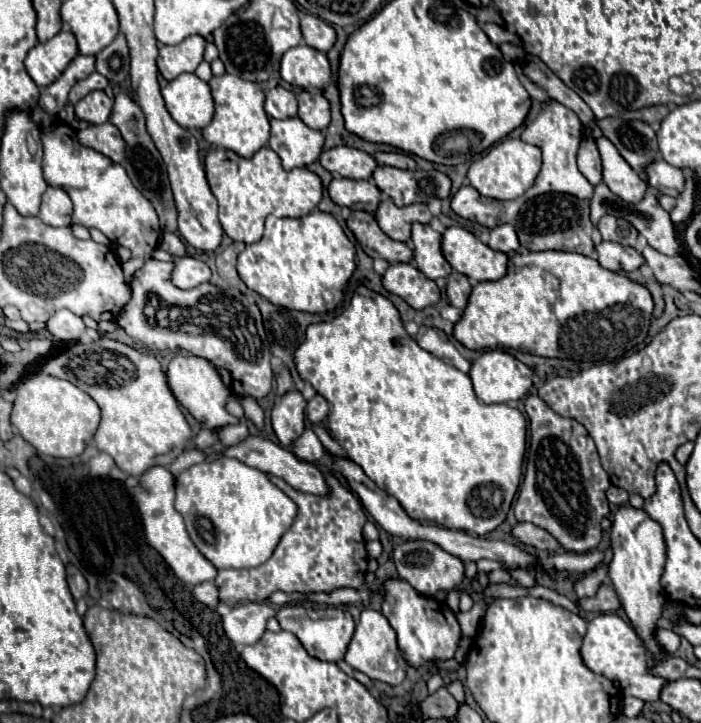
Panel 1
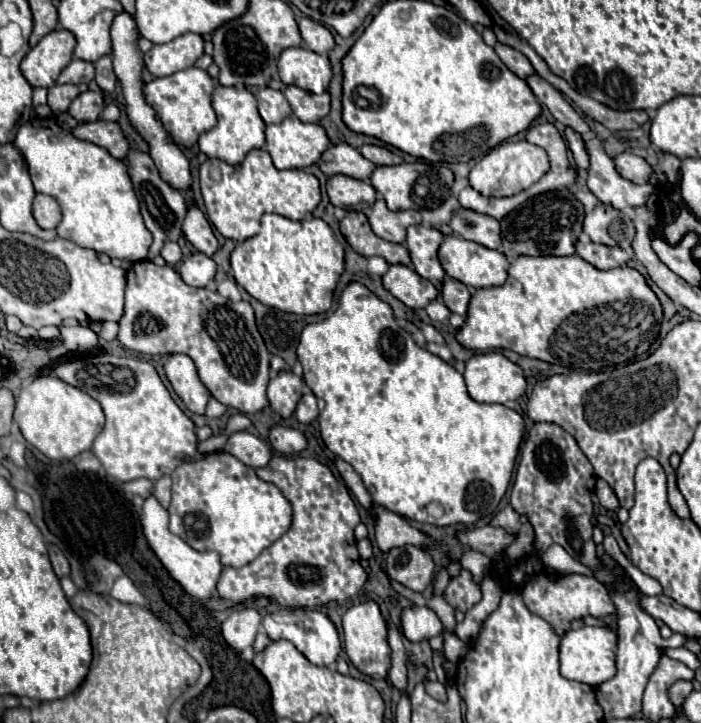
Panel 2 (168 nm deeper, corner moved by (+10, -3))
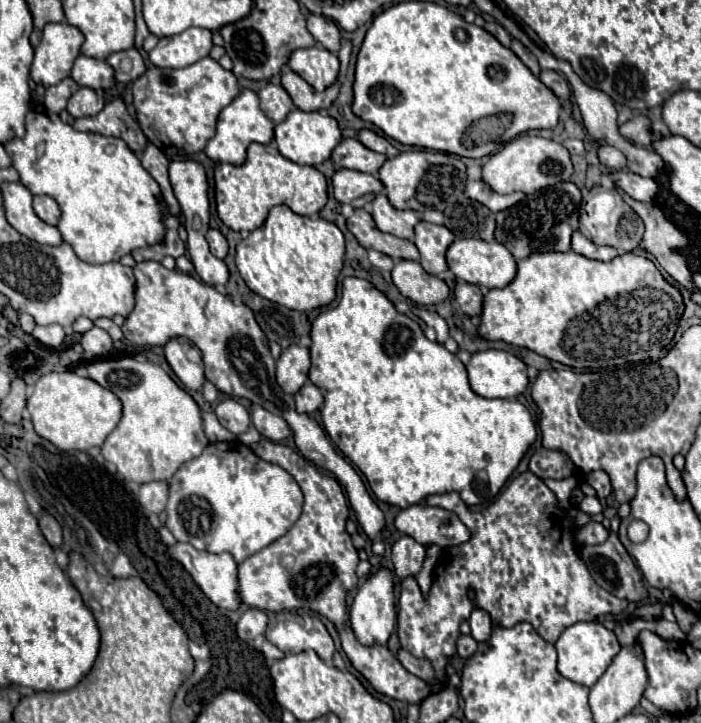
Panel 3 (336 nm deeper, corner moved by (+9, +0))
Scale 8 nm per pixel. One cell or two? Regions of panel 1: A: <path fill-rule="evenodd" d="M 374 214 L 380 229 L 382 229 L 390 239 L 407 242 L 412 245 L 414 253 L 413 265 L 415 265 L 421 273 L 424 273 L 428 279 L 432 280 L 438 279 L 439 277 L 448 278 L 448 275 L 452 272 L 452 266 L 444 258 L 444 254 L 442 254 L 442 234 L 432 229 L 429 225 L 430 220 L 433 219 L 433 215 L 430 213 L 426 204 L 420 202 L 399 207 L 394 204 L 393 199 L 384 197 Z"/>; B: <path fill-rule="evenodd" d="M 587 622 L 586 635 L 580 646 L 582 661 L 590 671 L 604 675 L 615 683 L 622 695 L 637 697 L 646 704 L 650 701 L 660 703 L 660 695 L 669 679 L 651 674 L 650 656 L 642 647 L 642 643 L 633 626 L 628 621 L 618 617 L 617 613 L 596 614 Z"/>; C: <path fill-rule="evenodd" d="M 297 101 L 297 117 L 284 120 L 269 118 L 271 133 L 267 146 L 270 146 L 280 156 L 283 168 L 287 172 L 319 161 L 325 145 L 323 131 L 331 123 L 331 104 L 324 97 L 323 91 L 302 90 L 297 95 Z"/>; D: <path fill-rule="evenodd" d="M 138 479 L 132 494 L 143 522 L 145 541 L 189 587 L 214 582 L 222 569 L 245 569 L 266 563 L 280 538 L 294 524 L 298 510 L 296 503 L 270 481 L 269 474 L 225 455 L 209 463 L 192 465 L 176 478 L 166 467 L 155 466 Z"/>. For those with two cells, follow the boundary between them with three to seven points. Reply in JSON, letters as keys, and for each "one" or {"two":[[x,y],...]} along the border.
{"A":{"two":[[428,224],[415,221],[410,226],[410,242]]},"B":"one","C":{"two":[[297,116],[312,128],[322,132]]},"D":{"two":[[175,478],[175,510],[183,519],[193,544],[218,570]]}}

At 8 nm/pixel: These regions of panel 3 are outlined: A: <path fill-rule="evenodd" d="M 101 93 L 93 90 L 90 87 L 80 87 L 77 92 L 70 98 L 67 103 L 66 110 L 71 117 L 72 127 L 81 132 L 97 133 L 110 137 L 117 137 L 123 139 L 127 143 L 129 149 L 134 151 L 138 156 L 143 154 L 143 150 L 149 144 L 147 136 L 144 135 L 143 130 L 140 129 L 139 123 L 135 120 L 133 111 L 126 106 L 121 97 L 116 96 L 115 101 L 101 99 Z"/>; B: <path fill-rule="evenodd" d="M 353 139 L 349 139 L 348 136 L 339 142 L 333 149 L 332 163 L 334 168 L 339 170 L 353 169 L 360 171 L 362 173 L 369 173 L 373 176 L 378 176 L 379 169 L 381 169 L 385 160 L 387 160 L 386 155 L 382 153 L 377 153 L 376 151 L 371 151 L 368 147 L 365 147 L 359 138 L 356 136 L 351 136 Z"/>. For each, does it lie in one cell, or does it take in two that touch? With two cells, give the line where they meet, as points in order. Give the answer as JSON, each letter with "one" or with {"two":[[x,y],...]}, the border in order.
{"A":{"two":[[107,100],[95,114],[71,119]]},"B":"one"}

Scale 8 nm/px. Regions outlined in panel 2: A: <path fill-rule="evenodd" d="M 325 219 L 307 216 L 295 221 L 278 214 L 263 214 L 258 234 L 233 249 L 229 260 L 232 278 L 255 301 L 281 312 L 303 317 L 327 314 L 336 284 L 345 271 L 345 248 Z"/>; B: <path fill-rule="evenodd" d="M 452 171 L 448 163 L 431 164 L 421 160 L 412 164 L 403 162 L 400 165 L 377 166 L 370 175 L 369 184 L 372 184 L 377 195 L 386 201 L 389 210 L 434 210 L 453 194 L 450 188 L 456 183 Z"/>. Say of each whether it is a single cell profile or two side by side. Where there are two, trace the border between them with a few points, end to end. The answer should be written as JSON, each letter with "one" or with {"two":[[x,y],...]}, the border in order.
{"A":"one","B":"one"}

